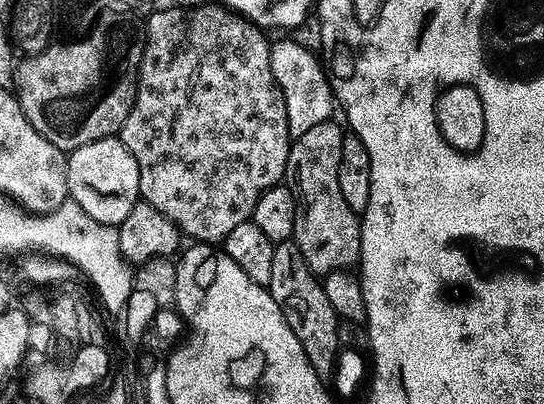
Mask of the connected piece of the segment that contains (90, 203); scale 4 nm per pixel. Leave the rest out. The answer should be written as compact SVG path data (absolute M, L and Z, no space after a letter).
M119 137L94 140L68 154L68 192L71 201L77 202L86 216L94 216L94 220L107 226L119 227L120 222L130 216L130 208L141 201L138 164Z

